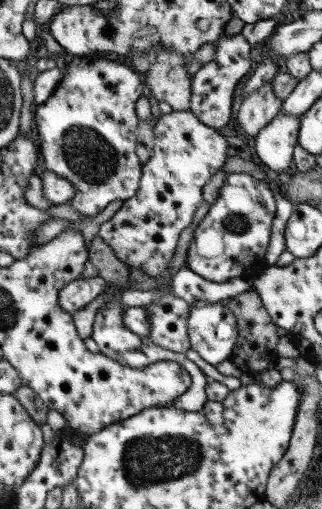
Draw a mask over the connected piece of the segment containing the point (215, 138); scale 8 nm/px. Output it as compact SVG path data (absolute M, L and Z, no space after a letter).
M172 110L171 113L162 115L154 125L154 133L153 155L143 164L141 184L137 193L123 200L115 214L101 224L98 235L113 249L119 261L127 263L130 271L139 269L146 272L149 277L162 277L157 290L166 291L172 286L169 263L173 259L179 233L191 225L193 215L203 201L203 186L209 183L212 175L222 169L226 156L233 150L218 128L201 123L190 110Z

